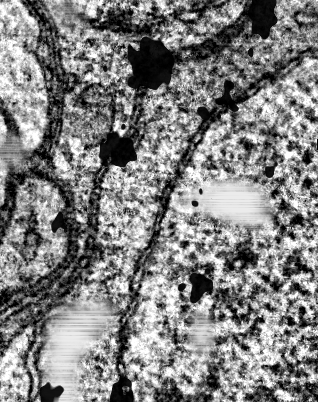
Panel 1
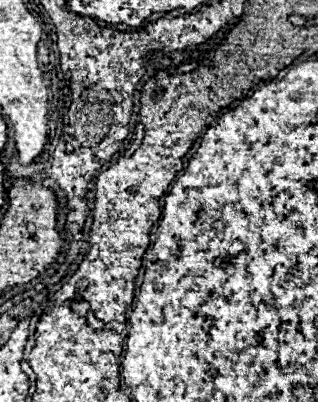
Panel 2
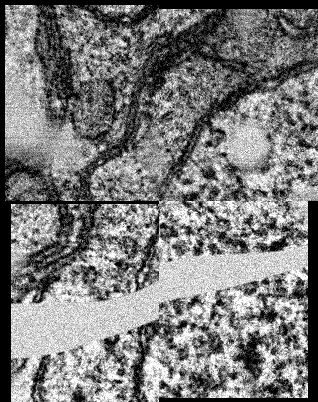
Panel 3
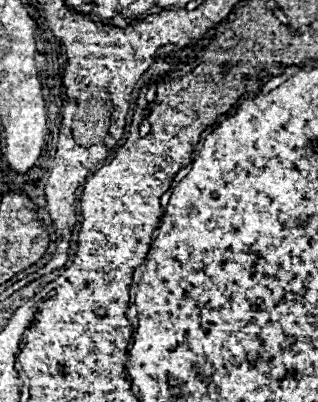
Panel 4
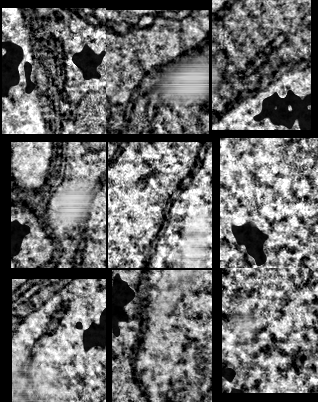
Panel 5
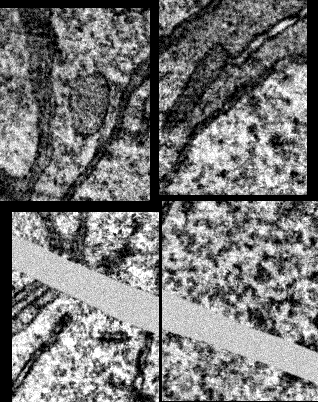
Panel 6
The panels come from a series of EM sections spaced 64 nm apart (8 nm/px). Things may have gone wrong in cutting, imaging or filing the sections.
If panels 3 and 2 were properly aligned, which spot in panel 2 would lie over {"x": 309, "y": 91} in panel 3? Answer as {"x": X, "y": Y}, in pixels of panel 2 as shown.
{"x": 310, "y": 88}

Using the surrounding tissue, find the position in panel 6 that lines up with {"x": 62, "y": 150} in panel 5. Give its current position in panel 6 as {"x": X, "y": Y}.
{"x": 50, "y": 133}

